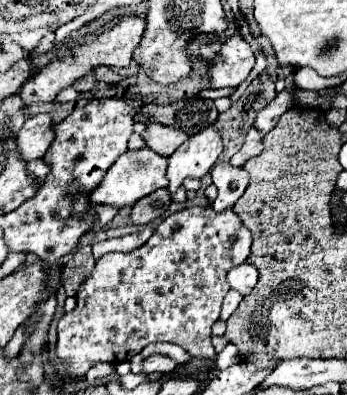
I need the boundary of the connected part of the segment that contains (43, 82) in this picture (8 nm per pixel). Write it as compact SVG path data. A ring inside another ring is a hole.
M126 17L118 25L114 25L110 31L100 33L92 43L88 43L88 45L76 45L76 47L64 51L62 55L52 57L50 63L44 69L40 69L38 73L34 73L34 77L24 83L22 93L20 93L22 101L26 105L32 105L36 101L54 101L56 95L62 89L70 87L76 79L82 79L86 75L90 75L96 67L102 67L102 65L116 67L116 69L128 67L130 61L132 61L132 53L138 47L142 35L144 35L144 27L146 27L144 19L140 19L140 17Z

